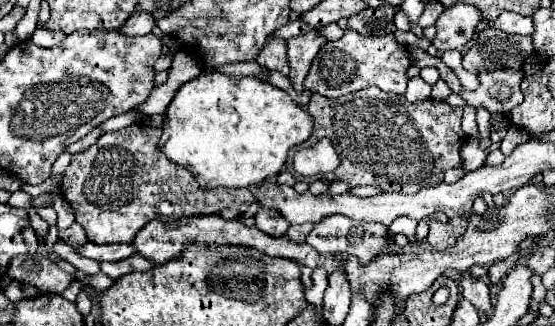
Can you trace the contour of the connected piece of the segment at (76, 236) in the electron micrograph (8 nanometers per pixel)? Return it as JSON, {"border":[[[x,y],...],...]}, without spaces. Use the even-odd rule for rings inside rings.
{"border":[[[72,224],[70,228],[66,228],[66,230],[60,230],[58,232],[58,236],[60,236],[60,240],[64,240],[66,244],[70,244],[70,246],[80,246],[80,244],[84,244],[86,242],[86,234],[84,234],[84,228],[80,226],[80,224]]]}

